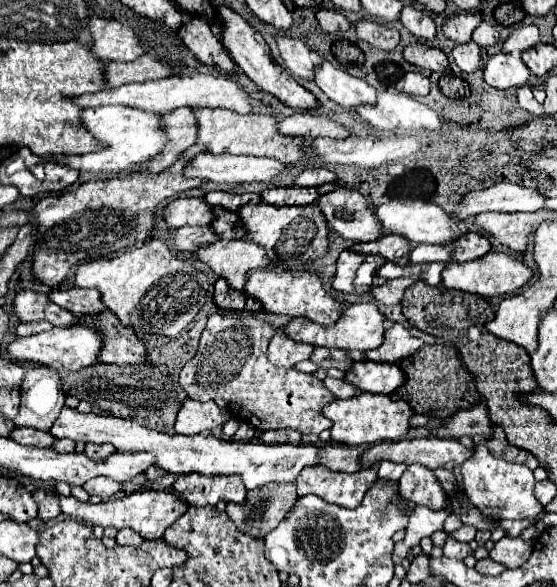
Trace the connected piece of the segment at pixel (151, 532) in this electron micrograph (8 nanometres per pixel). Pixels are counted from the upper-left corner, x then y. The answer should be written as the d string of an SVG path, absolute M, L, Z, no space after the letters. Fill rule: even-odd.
M143 490L143 492L133 492L129 496L123 498L115 498L115 500L107 500L107 502L99 502L99 504L89 504L89 502L79 502L73 496L65 498L59 496L61 502L61 510L67 516L73 516L77 520L83 522L91 522L91 524L101 524L101 526L115 526L119 528L133 528L137 530L143 538L149 540L163 540L165 530L181 516L187 512L187 504L183 500L179 500L173 492L167 490Z

